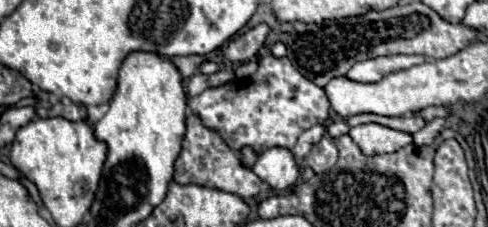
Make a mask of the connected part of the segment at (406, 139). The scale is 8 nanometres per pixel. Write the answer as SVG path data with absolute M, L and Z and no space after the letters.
M360 124L350 130L352 140L364 154L388 154L404 148L412 142L412 136L400 130L392 130L382 124Z

